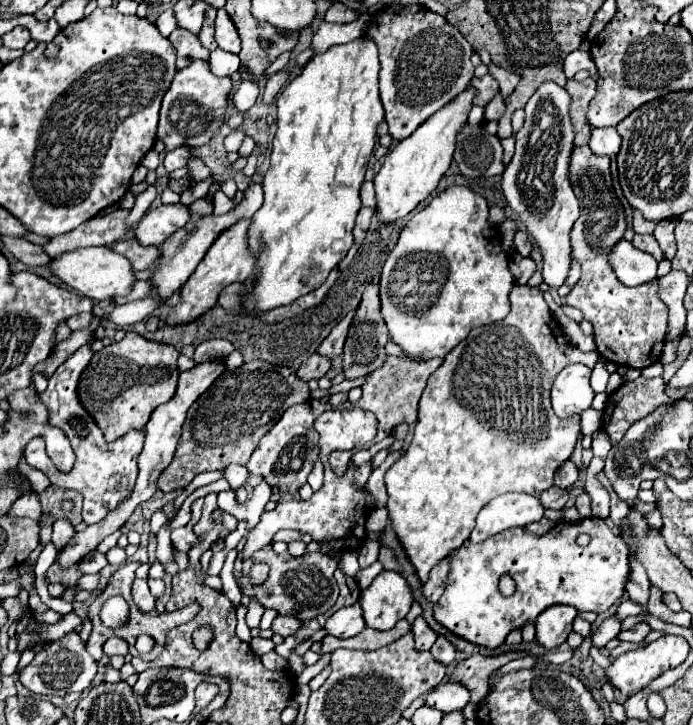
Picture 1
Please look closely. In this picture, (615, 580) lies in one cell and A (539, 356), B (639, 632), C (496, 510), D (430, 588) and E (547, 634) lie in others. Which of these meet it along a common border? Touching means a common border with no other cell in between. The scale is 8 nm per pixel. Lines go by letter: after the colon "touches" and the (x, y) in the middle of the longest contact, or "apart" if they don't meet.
A: touches (459, 547)
B: apart
C: touches (495, 534)
D: touches (445, 581)
E: touches (554, 605)

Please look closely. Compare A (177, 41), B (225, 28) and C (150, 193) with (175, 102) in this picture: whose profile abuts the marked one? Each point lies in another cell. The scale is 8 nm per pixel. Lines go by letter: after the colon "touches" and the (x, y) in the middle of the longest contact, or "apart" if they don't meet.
A: touches (191, 62)
B: apart
C: apart

